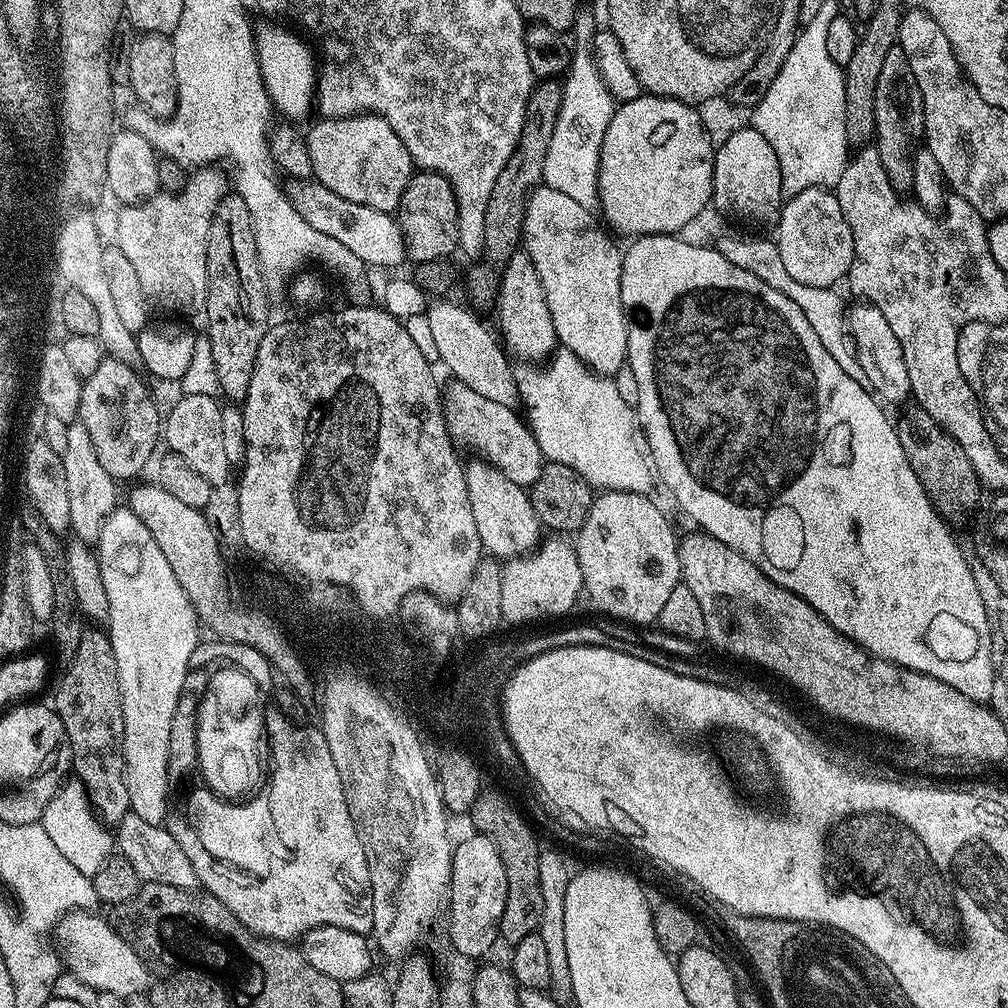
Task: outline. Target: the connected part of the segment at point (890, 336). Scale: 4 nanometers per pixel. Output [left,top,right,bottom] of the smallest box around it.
[846,302,912,405]

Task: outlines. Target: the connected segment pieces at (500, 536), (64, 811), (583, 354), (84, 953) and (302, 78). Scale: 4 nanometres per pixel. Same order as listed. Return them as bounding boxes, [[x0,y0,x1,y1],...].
[[464,458,542,558],[42,778,114,878],[522,187,629,378],[59,910,150,998],[254,22,318,120]]

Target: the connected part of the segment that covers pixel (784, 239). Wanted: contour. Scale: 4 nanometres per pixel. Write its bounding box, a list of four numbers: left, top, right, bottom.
[775,187,856,288]

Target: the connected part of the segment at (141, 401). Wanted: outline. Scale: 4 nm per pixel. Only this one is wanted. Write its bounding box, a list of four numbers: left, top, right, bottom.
[79,358,162,482]

